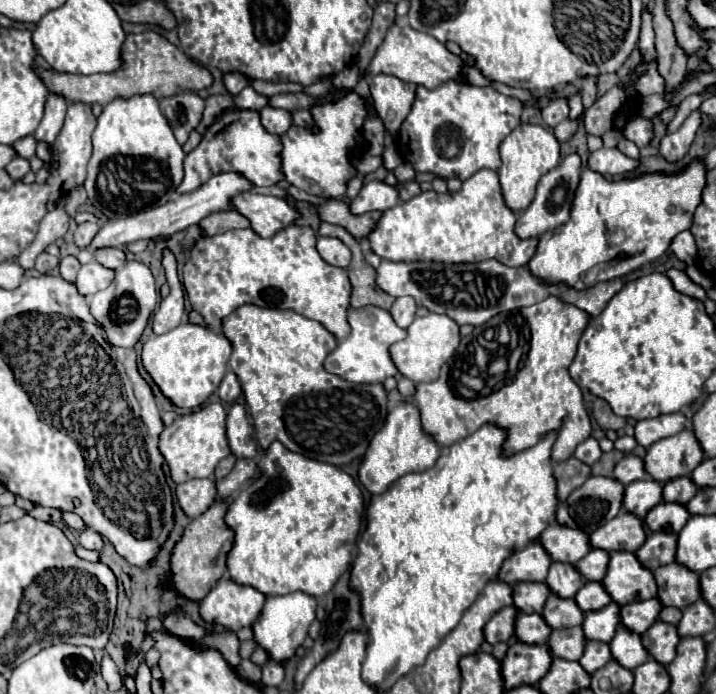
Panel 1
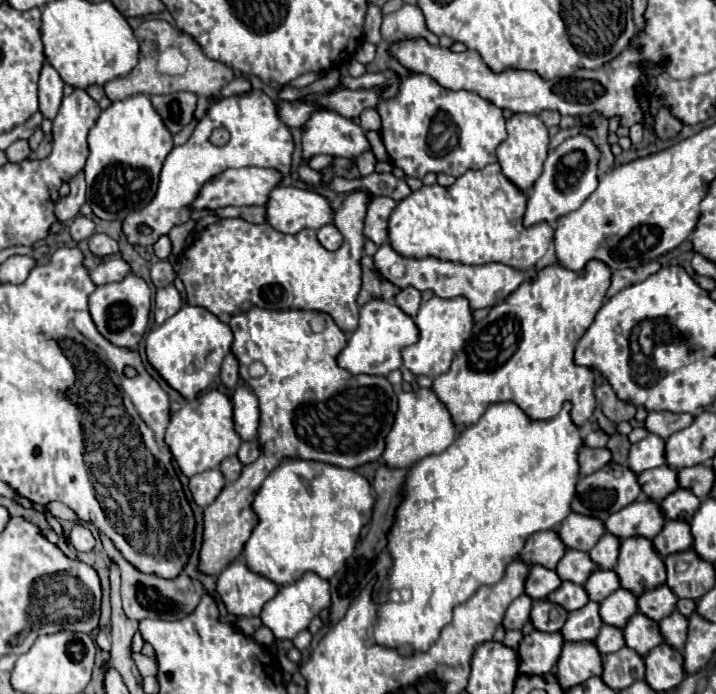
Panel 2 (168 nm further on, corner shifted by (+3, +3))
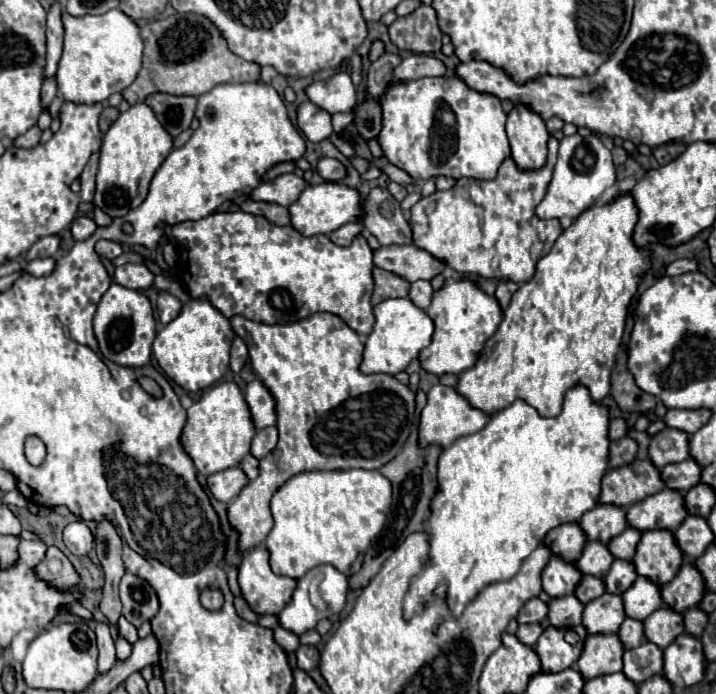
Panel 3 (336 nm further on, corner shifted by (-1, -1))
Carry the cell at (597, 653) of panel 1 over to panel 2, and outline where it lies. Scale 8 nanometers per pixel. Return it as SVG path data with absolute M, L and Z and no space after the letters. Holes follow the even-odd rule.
M602 626L598 638L594 640L594 644L600 650L600 654L616 652L616 650L620 650L624 646L622 630L620 628L614 628L614 626Z

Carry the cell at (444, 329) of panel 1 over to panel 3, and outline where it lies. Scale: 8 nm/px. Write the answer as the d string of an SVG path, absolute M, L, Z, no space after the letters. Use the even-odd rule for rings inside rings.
M446 278L444 286L434 292L432 304L426 310L428 316L434 320L434 336L428 348L420 352L422 368L432 374L462 374L464 370L476 364L480 358L480 350L484 342L498 330L504 314L496 300L496 296L486 294L474 280L468 278Z

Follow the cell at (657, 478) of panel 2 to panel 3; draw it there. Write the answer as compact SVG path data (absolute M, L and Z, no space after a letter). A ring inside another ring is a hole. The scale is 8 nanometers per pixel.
M688 458L684 462L668 464L662 468L662 478L668 488L672 490L690 490L692 486L700 484L700 464L694 458Z

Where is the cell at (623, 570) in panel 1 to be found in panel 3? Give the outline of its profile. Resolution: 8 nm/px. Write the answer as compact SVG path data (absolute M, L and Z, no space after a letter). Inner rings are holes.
M646 530L632 558L636 572L662 586L670 582L680 570L684 560L682 550L676 546L674 532L670 530Z

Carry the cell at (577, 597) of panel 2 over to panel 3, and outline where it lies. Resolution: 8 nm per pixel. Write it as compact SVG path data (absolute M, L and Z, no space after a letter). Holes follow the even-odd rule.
M586 574L586 576L580 580L580 584L578 584L578 588L576 588L574 594L576 594L576 598L578 598L582 604L588 604L590 600L598 598L598 596L604 594L604 592L606 592L606 590L604 590L604 580Z

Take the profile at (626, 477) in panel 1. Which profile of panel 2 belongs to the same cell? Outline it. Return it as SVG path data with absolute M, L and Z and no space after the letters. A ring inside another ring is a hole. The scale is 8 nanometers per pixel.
M648 434L638 444L632 444L628 452L628 468L634 474L664 464L664 440L656 434Z

